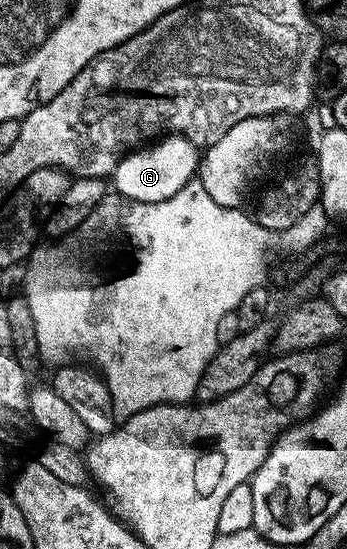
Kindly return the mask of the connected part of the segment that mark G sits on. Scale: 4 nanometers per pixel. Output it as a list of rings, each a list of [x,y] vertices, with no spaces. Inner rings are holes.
[[[172,133],[132,151],[119,162],[113,176],[114,194],[133,203],[165,201],[181,190],[190,179],[196,178],[200,162],[200,148],[186,135]]]

